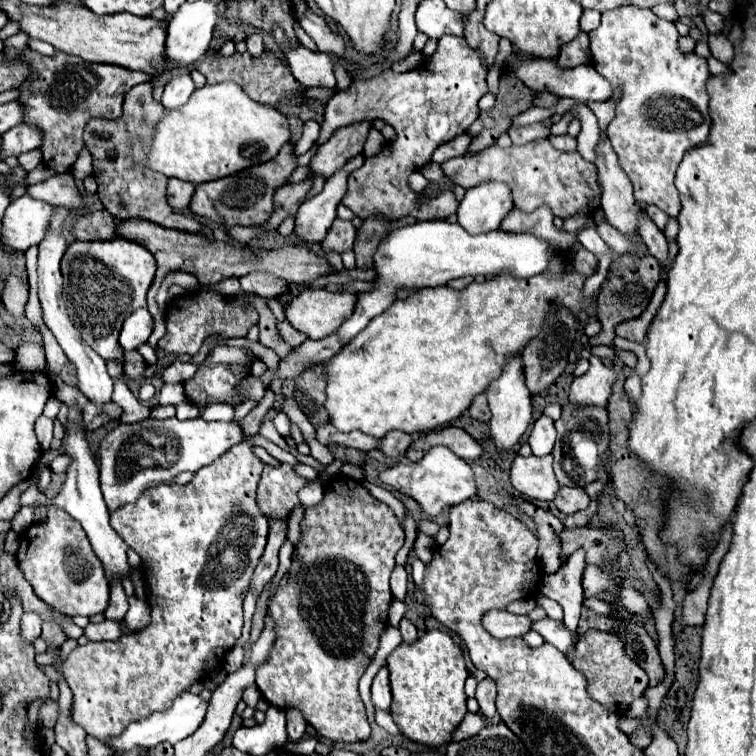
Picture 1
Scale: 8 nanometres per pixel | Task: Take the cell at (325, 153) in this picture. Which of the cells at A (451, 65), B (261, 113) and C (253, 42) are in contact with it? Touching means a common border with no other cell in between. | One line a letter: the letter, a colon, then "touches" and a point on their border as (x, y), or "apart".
A: touches (342, 126)
B: apart
C: apart

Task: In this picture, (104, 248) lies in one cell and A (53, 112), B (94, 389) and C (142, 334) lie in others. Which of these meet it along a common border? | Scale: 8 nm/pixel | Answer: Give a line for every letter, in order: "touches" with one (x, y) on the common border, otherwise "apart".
A: apart
B: touches (69, 315)
C: touches (122, 324)

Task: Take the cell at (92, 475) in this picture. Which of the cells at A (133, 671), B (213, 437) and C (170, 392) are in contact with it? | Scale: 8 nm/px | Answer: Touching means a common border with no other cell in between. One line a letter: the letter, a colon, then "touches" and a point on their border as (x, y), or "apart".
A: touches (117, 533)
B: touches (101, 490)
C: apart

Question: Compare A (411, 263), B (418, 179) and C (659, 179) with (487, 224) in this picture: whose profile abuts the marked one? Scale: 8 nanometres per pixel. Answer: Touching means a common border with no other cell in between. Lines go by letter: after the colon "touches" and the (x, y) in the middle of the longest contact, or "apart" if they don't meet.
A: touches (473, 233)
B: apart
C: apart

